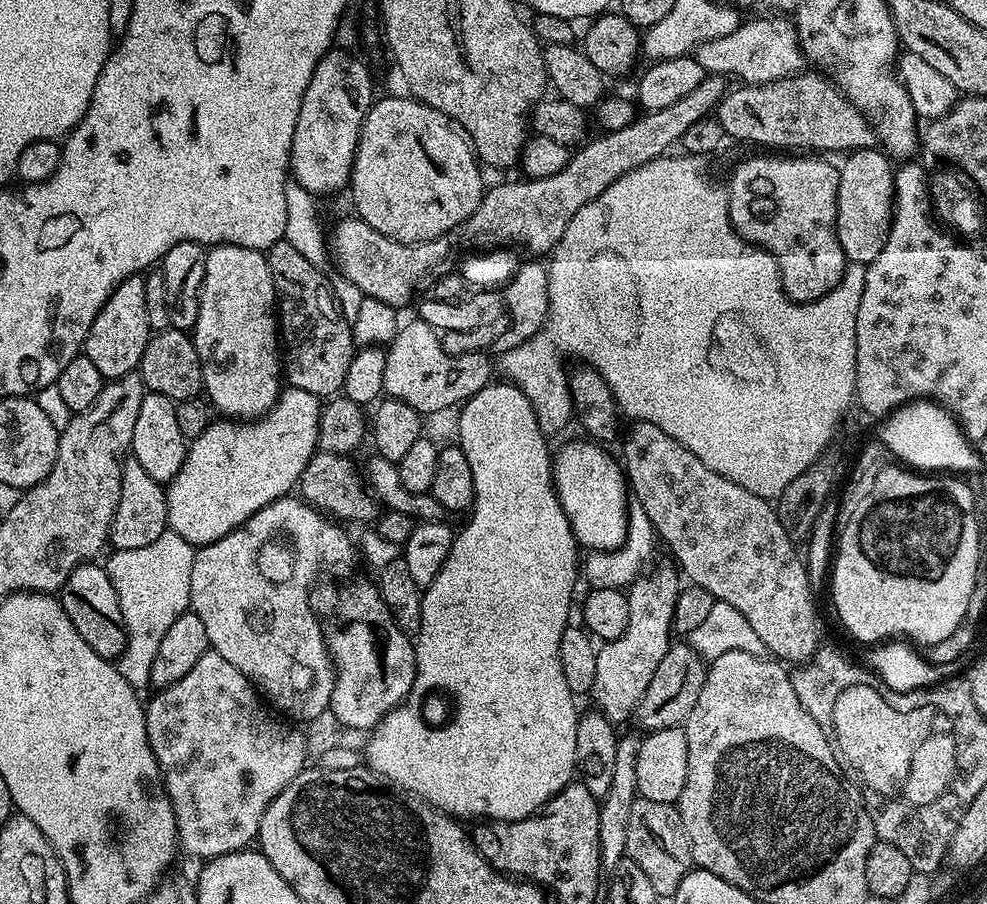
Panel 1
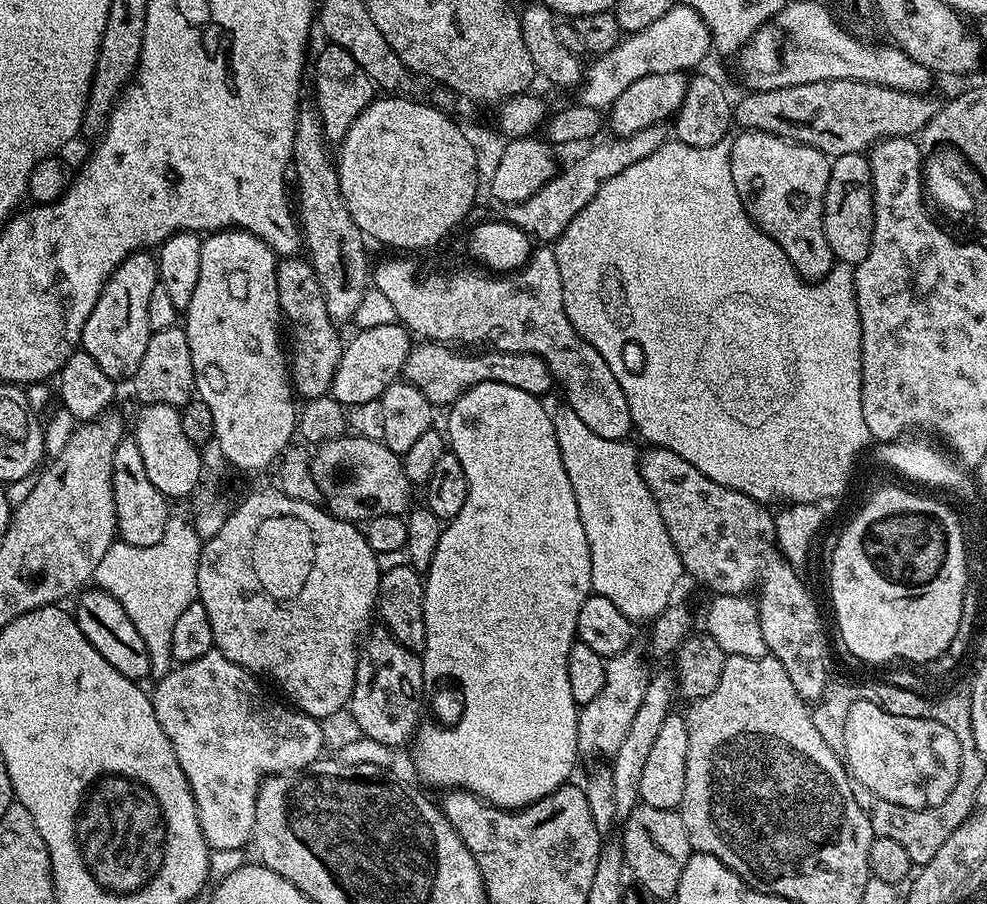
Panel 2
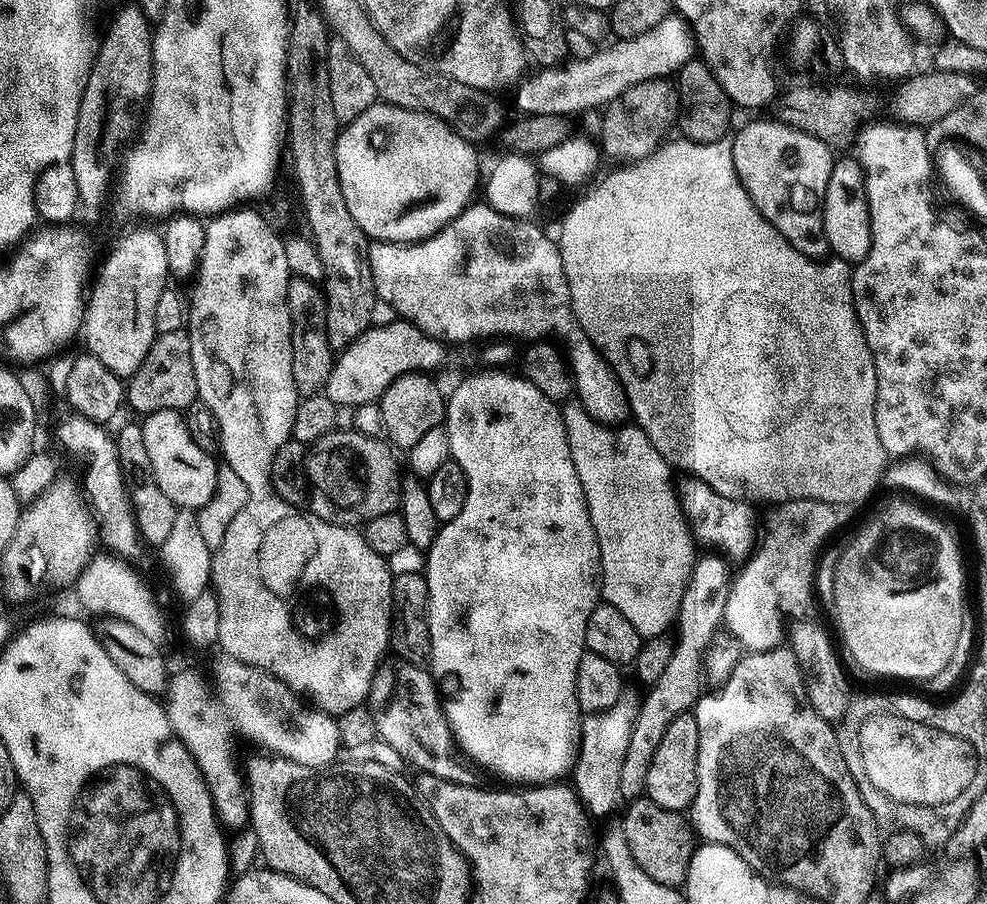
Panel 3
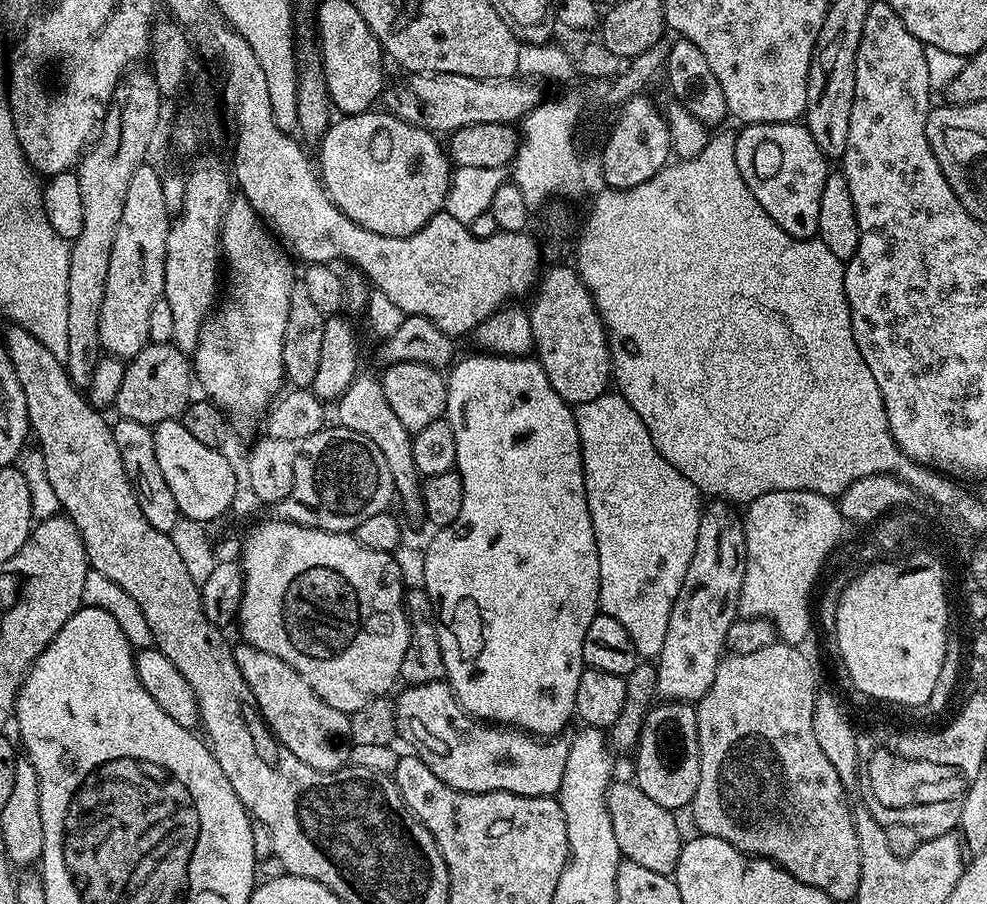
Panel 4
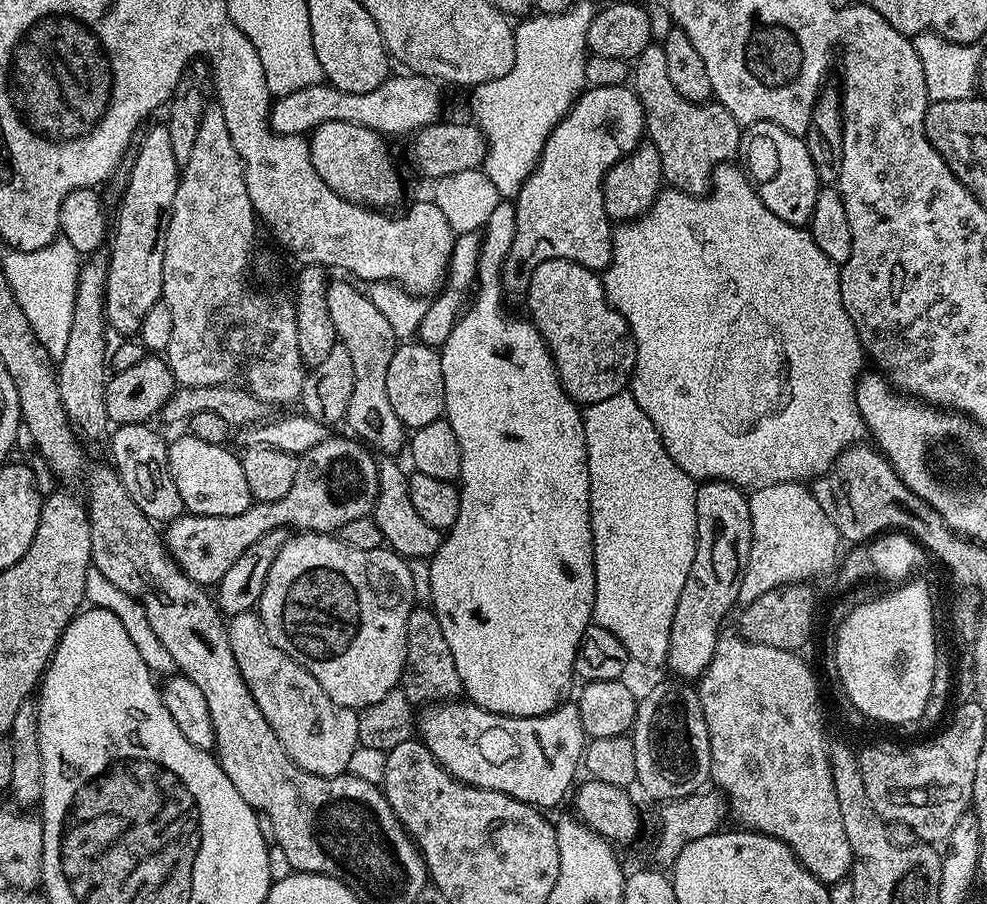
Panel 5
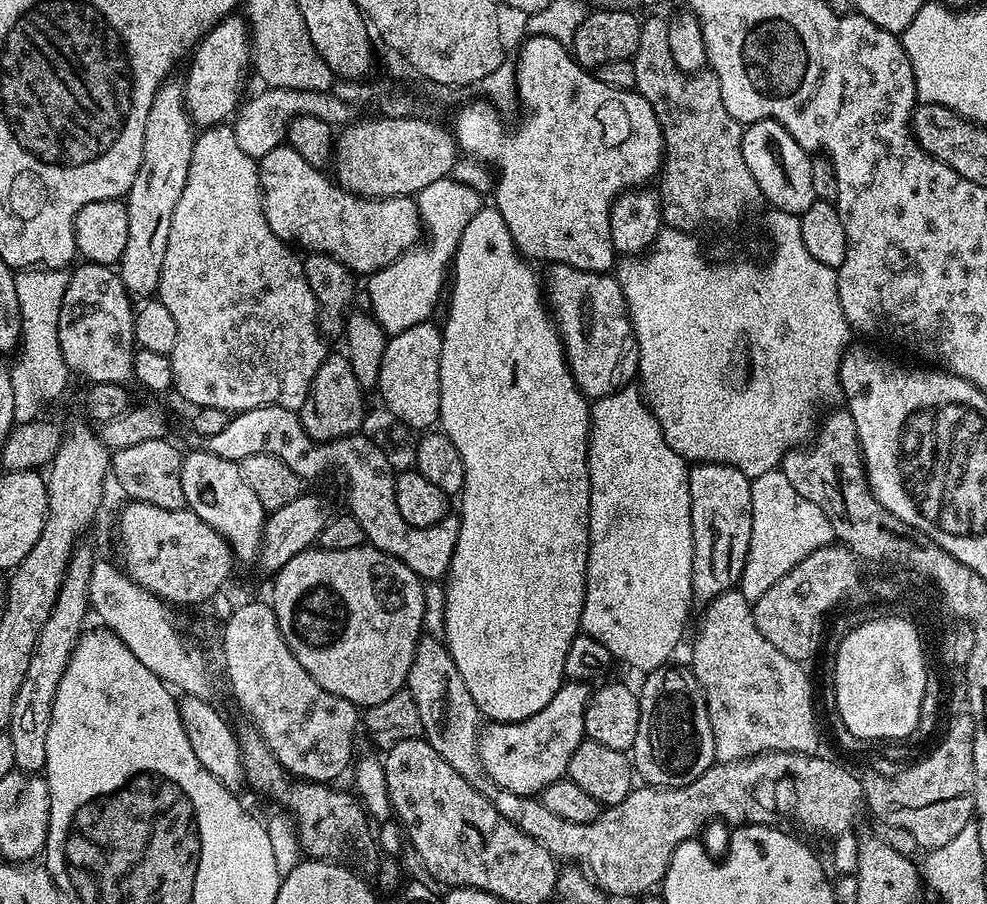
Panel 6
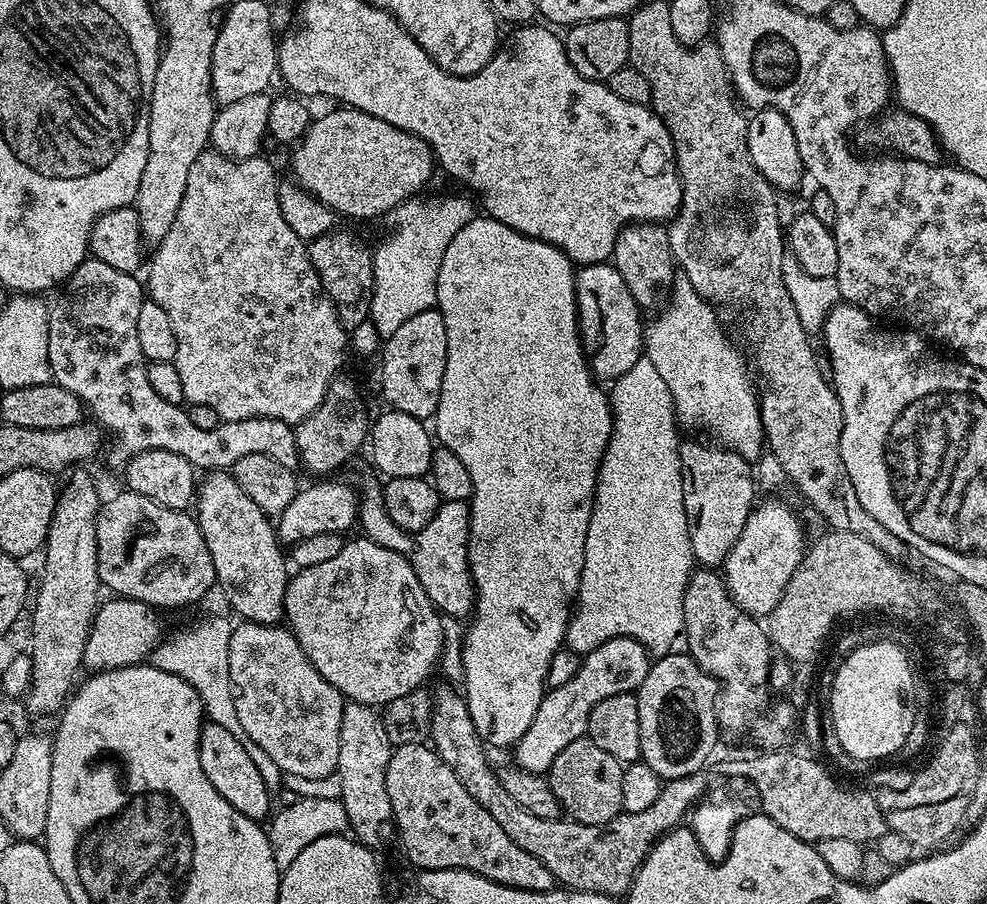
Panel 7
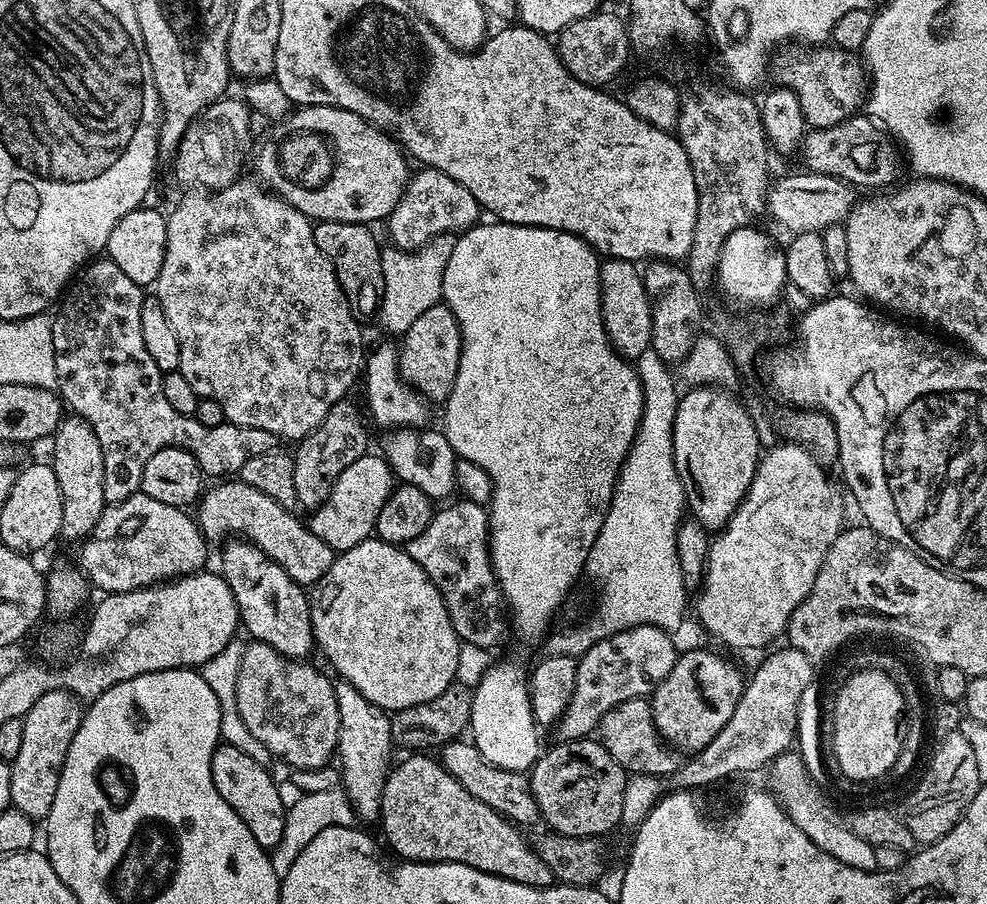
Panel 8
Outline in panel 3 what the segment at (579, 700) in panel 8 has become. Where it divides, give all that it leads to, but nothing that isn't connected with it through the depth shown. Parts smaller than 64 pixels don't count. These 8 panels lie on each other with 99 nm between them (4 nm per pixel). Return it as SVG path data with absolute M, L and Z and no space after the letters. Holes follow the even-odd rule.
M399 658L393 661L393 664L381 663L368 691L366 707L376 728L376 736L382 742L394 746L405 765L413 764L420 768L416 770L421 773L455 784L473 783L473 769L469 761L458 754L458 745L452 738L452 728L444 717L442 700L436 697L437 681L431 671L416 664L406 664Z

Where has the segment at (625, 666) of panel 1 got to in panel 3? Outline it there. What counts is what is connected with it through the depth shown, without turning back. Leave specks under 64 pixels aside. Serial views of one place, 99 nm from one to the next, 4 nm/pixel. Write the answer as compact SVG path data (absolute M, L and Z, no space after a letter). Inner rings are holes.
M628 690L621 691L620 697L601 712L585 715L578 724L578 747L570 769L571 787L587 815L604 816L620 795L620 770L622 758L626 756L626 742L630 742L630 730L634 726L638 696Z

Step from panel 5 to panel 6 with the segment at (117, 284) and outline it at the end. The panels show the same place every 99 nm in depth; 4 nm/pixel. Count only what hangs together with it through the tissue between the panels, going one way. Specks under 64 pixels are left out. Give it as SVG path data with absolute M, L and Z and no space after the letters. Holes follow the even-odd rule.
M165 82L154 94L150 114L146 114L142 166L138 166L134 186L130 186L126 197L130 234L126 237L126 250L118 271L129 296L133 298L148 298L156 292L166 242L170 238L170 218L174 218L174 206L178 206L178 198L182 198L182 190L186 187L190 154L198 135L184 105L184 85L172 83Z

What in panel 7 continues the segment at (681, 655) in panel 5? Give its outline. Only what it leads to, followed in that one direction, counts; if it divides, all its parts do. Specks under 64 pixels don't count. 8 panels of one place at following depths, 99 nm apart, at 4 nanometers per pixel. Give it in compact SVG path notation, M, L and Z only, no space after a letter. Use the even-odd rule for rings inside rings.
M688 439L681 443L682 490L693 561L716 570L723 565L730 550L734 550L734 544L738 542L748 516L757 503L758 488L753 480L753 465L749 461L726 447L707 443L695 444Z

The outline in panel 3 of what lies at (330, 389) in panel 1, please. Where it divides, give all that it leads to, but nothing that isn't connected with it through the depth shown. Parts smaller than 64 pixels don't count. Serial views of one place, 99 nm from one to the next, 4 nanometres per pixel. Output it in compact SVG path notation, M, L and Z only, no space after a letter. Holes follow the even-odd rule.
M292 276L288 282L288 309L292 319L292 361L294 382L301 394L319 393L327 385L334 363L334 349L326 334L326 302L315 280Z

